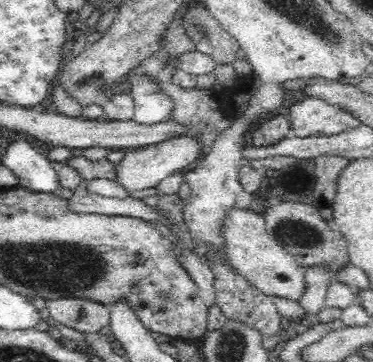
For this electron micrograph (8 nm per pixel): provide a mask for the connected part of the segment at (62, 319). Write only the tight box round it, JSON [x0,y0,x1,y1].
[44,295,110,333]

